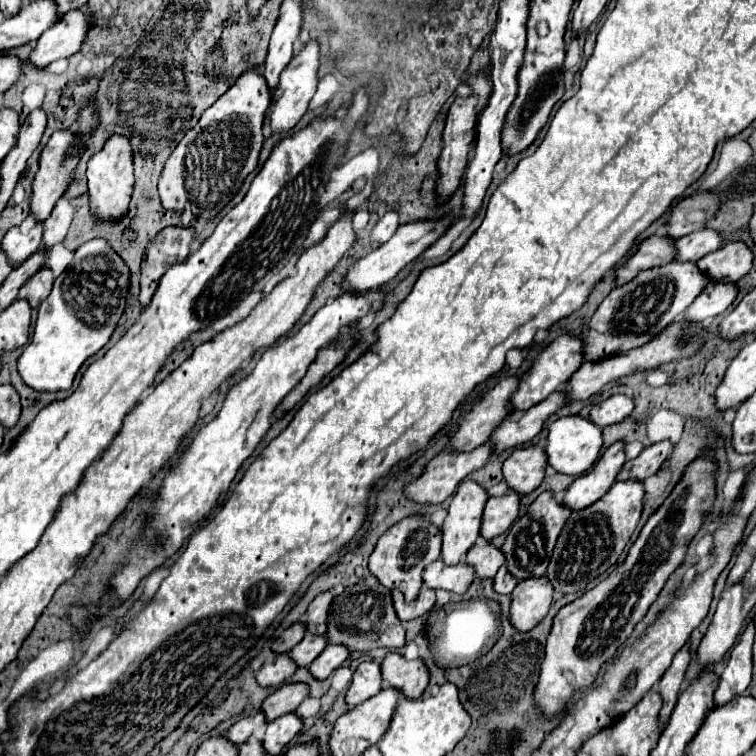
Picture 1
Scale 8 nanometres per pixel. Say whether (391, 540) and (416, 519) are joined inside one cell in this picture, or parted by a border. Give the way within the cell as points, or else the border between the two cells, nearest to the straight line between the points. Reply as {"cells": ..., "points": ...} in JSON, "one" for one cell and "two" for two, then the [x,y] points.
{"cells":"one","points":[[394,542]]}

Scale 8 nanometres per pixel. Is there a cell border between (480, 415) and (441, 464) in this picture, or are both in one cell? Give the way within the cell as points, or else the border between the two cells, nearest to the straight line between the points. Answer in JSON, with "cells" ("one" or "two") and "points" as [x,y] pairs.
{"cells":"two","points":[[454,450],[459,452],[473,451],[474,449],[476,449],[476,447],[482,446],[484,443],[487,443],[489,440],[491,440]]}

